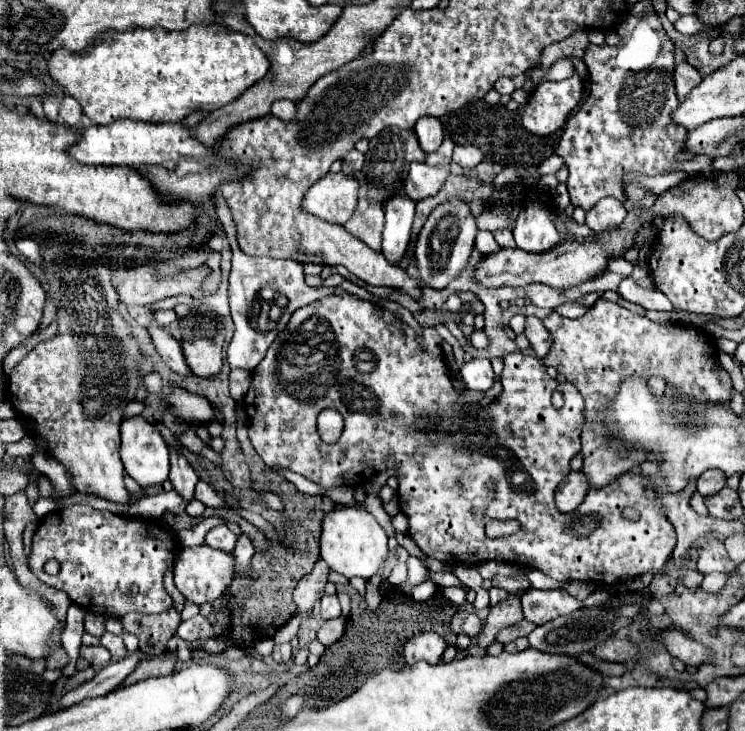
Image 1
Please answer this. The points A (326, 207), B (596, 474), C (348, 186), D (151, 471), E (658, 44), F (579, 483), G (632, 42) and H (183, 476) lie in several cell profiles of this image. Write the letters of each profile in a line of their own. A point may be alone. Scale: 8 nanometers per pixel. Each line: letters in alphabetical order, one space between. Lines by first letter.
A C
B
D
E G
F
H

